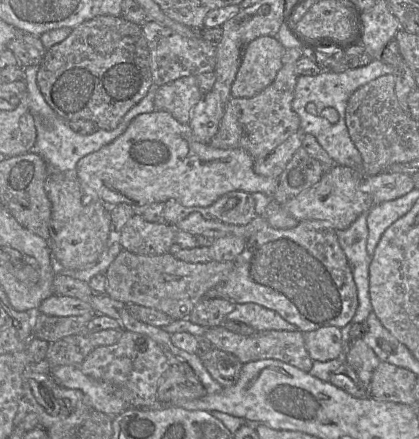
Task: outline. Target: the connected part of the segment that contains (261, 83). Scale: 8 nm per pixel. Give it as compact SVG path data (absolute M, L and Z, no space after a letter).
M260 36L251 41L231 86L231 96L251 98L269 86L282 67L285 50L276 37Z

